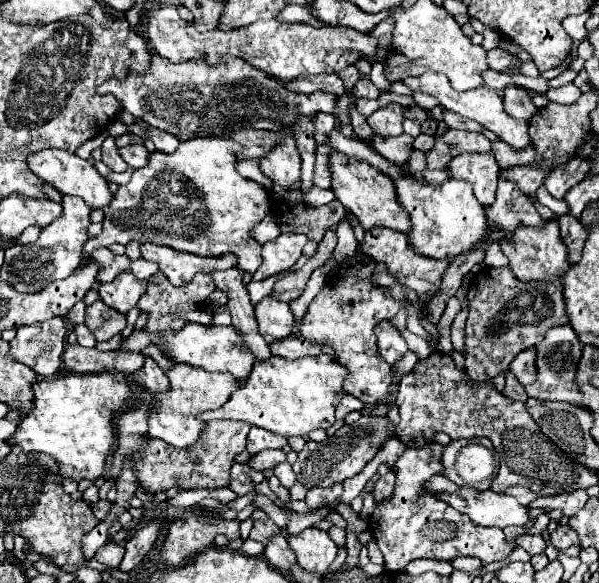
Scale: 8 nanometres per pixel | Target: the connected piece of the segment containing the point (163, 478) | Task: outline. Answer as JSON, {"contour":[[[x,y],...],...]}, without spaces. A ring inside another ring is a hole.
{"contour":[[[127,408],[117,418],[117,438],[113,446],[113,456],[107,468],[107,476],[117,480],[123,468],[125,458],[133,462],[133,470],[137,474],[137,482],[141,488],[149,492],[165,492],[169,488],[227,488],[231,478],[229,470],[235,464],[235,456],[245,450],[249,424],[245,422],[227,422],[227,420],[209,420],[199,436],[199,440],[189,448],[173,448],[163,440],[151,438],[147,434],[147,412]]]}

